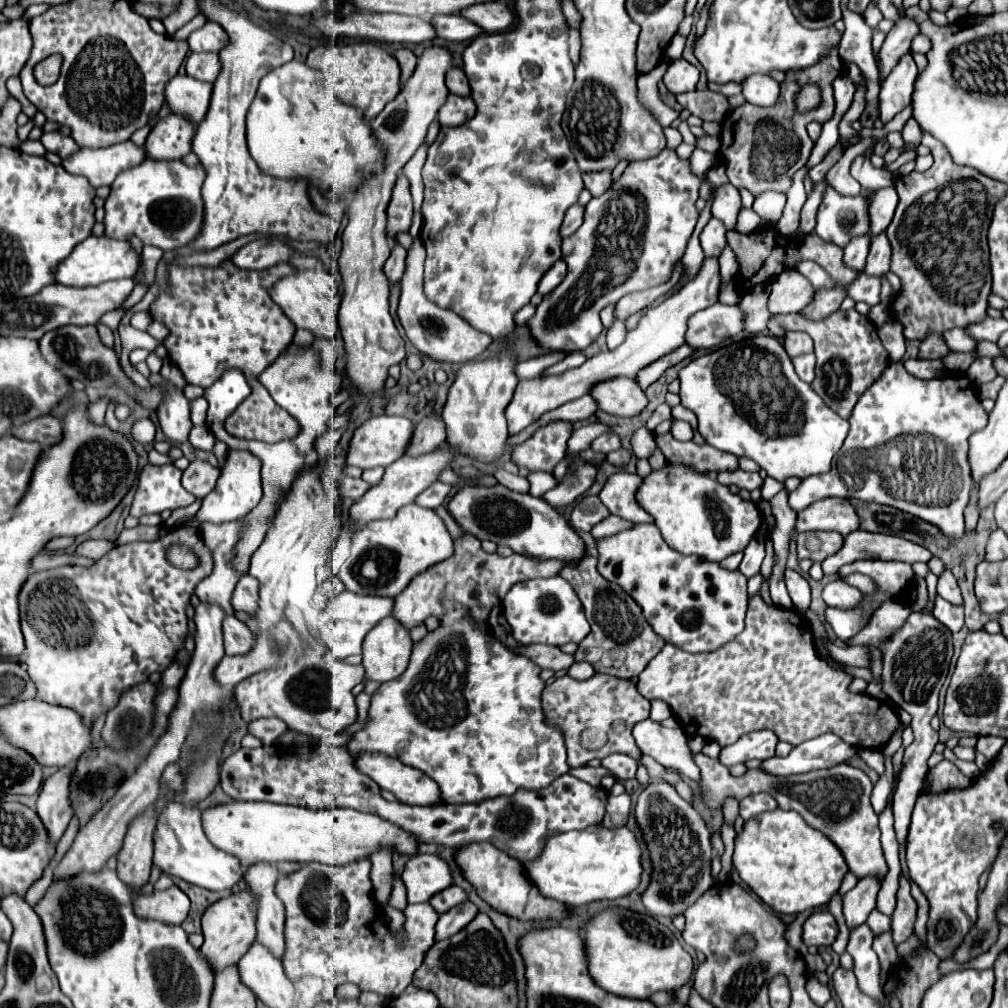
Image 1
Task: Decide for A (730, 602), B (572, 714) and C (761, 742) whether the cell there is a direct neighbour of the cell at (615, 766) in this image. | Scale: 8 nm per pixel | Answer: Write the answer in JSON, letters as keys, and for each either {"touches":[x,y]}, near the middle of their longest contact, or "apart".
{"A":"apart","B":{"touches":[621,753]},"C":"apart"}

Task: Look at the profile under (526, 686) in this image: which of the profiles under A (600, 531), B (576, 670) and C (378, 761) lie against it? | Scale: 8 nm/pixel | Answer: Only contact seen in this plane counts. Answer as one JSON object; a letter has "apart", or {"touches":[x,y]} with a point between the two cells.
{"A":"apart","B":"apart","C":{"touches":[406,764]}}

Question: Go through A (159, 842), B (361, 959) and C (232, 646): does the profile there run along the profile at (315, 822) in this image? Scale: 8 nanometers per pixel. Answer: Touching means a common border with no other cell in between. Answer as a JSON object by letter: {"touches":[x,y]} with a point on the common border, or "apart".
{"A":{"touches":[218,847]},"B":{"touches":[335,864]},"C":"apart"}

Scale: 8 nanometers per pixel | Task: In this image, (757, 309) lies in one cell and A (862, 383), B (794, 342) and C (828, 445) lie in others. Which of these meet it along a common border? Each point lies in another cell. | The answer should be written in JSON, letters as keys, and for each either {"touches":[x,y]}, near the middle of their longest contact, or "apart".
{"A":{"touches":[767,323]},"B":"apart","C":{"touches":[756,333]}}

